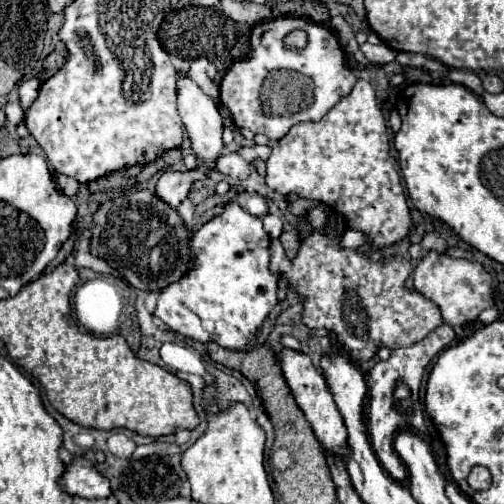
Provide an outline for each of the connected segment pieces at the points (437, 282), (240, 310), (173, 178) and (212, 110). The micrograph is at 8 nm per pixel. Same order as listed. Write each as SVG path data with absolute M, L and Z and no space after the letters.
M435 251L419 261L415 269L415 289L439 305L443 321L451 327L473 323L483 309L489 309L493 305L493 279L481 263L453 259Z
M229 203L221 215L207 221L193 235L193 269L161 291L155 315L165 321L171 331L181 333L193 341L215 341L225 349L243 349L255 337L257 329L271 313L271 309L277 305L277 275L269 269L269 243L271 237L263 229L261 219L247 213L241 205Z
M165 171L155 187L155 197L159 197L163 203L167 203L169 207L177 209L179 203L187 197L189 187L191 187L191 179L185 173L177 173L177 171Z
M181 71L179 79L177 79L177 109L179 109L179 115L181 115L185 129L189 133L189 139L193 143L195 155L203 161L203 165L209 171L215 171L215 161L223 149L223 139L221 139L223 119L221 119L221 113L219 113L215 101L199 89L199 85L189 77L187 71Z

